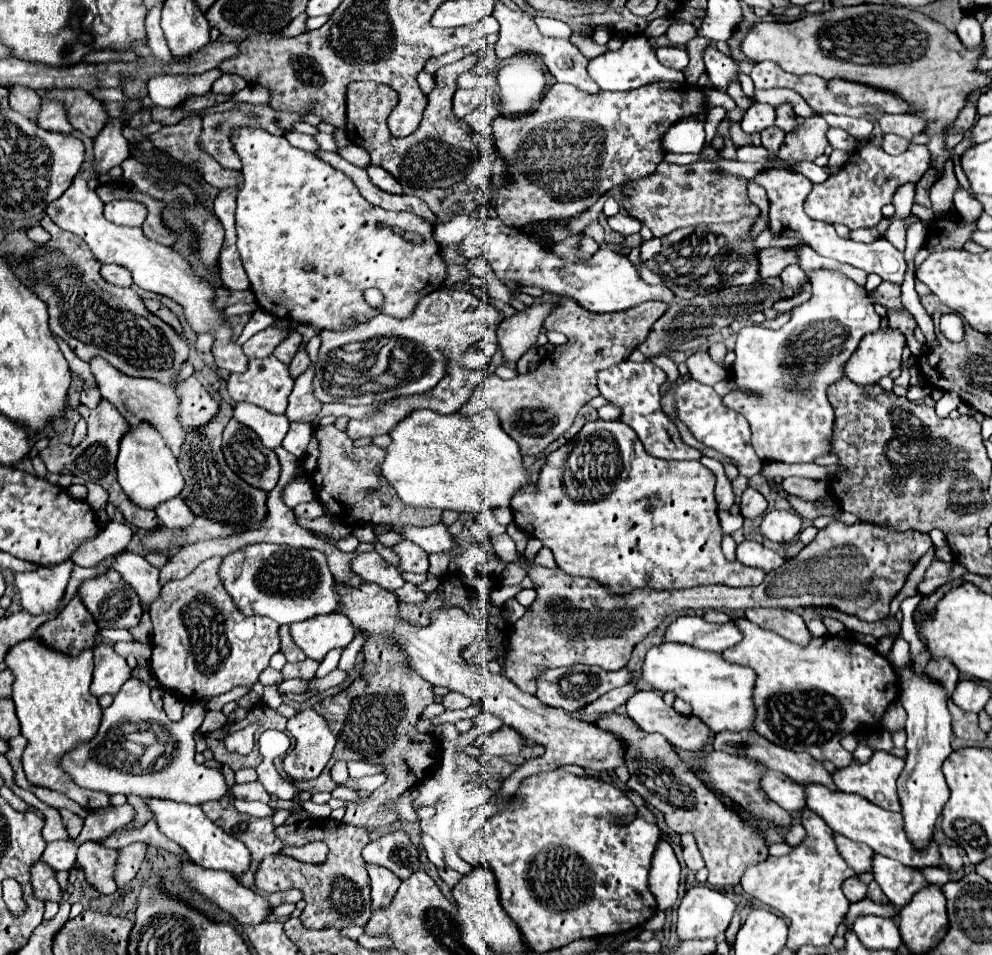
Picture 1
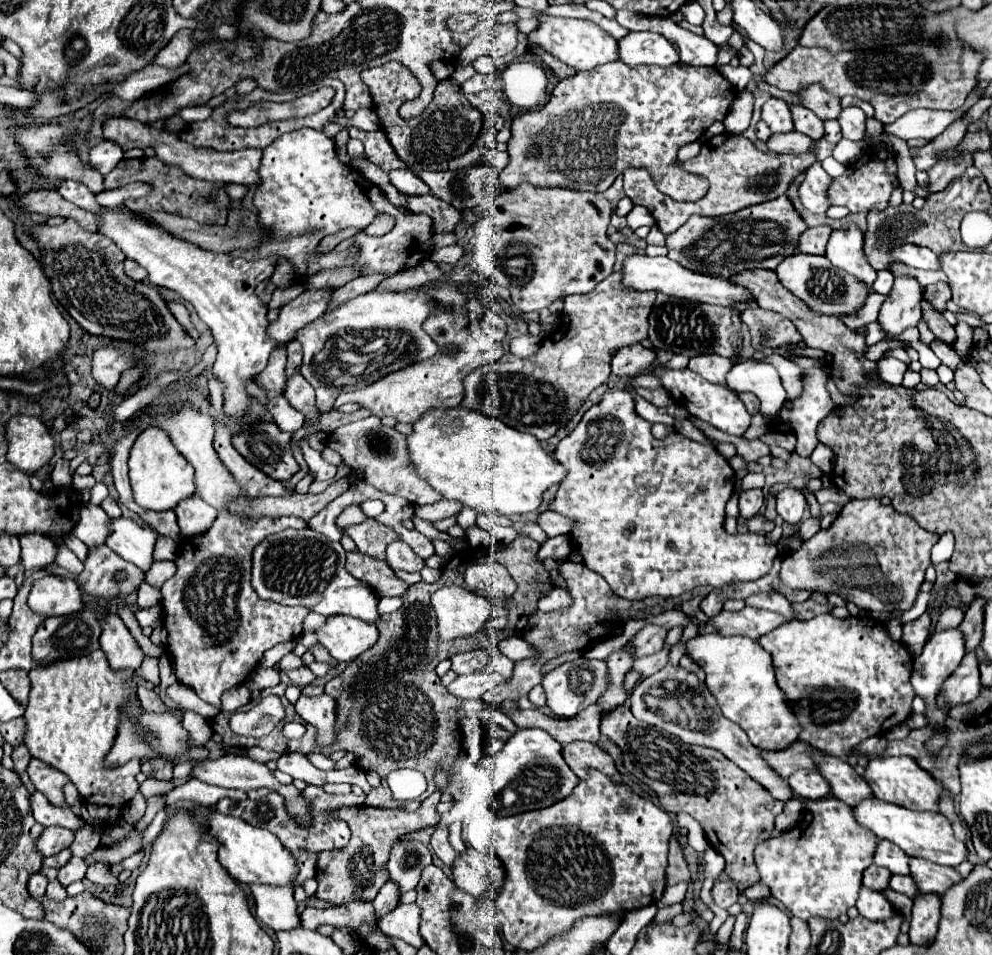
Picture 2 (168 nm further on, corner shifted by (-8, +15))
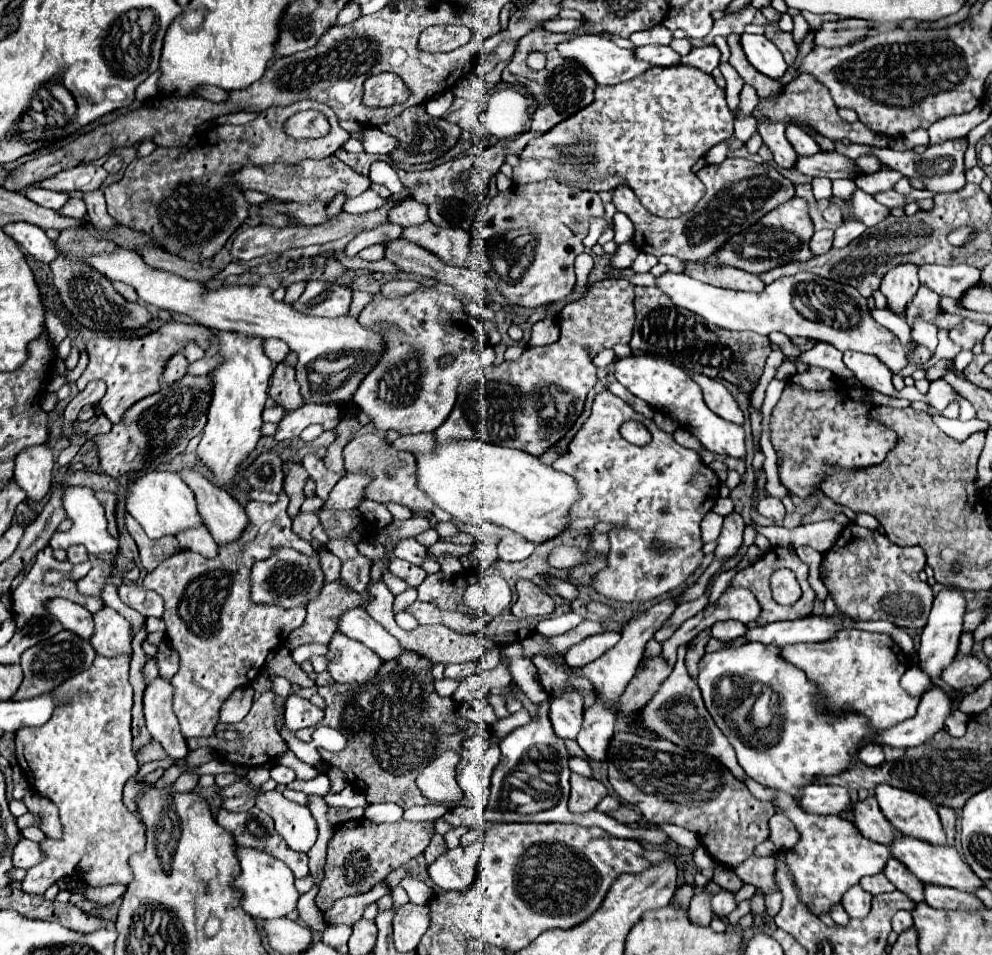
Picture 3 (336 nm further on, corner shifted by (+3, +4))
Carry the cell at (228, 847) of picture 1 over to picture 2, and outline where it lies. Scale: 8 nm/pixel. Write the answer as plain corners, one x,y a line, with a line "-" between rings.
211,813
209,829
213,837
223,845
219,849
219,863
229,871
233,879
243,885
295,885
295,877
299,873
297,861
291,851
269,831
253,827
237,817
225,817
221,813

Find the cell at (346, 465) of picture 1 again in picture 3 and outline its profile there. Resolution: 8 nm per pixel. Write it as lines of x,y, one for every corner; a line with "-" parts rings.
360,434
352,442
346,444
344,452
344,462
348,472
364,472
372,476
372,482
364,488
364,498
374,500
374,502
396,502
406,508
410,508
414,514
430,512
432,510
432,500
418,488
416,484
416,462
410,452
400,452
386,440
382,440
376,434

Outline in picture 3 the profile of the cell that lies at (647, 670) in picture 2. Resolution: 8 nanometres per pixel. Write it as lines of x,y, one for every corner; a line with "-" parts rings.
732,588
726,590
714,606
704,608
694,618
686,620
666,642
662,642
662,658
674,666
676,664
676,652
682,644
688,644
700,630
710,628
714,622
720,620
738,620
738,622
754,622
760,616
760,604
752,596
752,592
744,588

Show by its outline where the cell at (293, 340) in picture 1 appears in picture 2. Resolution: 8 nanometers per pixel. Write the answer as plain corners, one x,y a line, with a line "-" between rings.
289,341
287,343
287,367
285,367
285,375
291,377
299,371
301,367
301,359
303,359
303,349
301,349
301,343
299,341

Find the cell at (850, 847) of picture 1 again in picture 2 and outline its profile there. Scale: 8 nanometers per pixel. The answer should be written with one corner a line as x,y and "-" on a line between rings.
879,841
877,853
873,857
873,863
887,867
891,873
899,873
899,875
909,875
909,857
893,843
889,841

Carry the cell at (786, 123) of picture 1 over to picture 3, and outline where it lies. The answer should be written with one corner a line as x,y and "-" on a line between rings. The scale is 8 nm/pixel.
796,124
786,126
786,138
800,156
812,156
812,154
816,154
820,150
818,142
806,130
802,130

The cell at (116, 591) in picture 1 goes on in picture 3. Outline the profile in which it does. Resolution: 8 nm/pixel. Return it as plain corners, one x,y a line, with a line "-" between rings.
70,546
66,552
68,552
68,560
72,564
80,564
80,562
88,560
88,552
82,546

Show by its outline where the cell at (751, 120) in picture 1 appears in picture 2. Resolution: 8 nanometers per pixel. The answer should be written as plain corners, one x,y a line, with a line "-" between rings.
771,97
765,105
763,105
763,121
769,125
769,129
773,133
789,133
793,131
793,121
791,121
791,111
789,105
785,105
785,101

